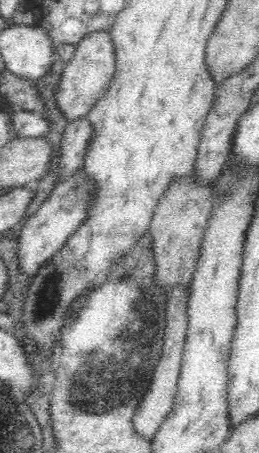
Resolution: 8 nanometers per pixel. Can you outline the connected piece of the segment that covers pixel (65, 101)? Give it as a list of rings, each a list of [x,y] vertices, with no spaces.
[[[107,30],[90,31],[76,45],[75,55],[63,69],[63,77],[57,93],[59,111],[71,121],[76,117],[87,114],[95,107],[98,99],[107,91],[116,70],[116,53],[111,32]]]

